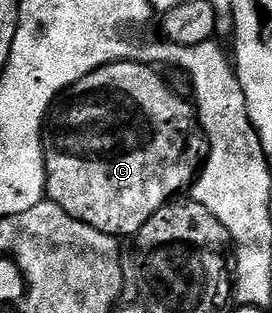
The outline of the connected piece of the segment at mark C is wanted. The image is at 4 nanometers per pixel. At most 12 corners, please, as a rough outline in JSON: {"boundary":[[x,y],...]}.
{"boundary":[[109,62],[45,119],[45,193],[135,236],[207,154],[197,107]]}

